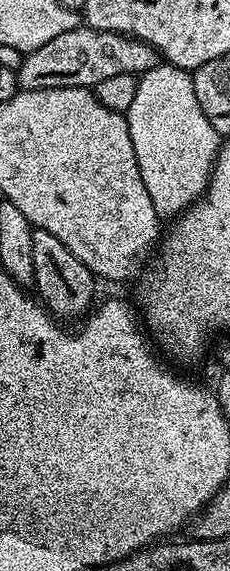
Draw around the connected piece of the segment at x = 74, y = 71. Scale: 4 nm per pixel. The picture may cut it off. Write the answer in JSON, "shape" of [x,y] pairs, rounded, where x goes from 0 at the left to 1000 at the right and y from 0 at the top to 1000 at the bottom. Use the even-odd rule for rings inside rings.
{"shape":[[[352,40],[330,51],[270,54],[217,75],[183,75],[148,89],[104,95],[87,119],[70,123],[70,137],[87,142],[91,158],[174,154],[365,154],[409,152],[443,145],[443,138],[483,138],[491,131],[548,131],[583,128],[622,131],[687,112],[687,95],[657,86],[626,72],[596,65],[557,65],[539,58],[483,58],[478,54],[426,54],[387,51],[378,42]]]}

